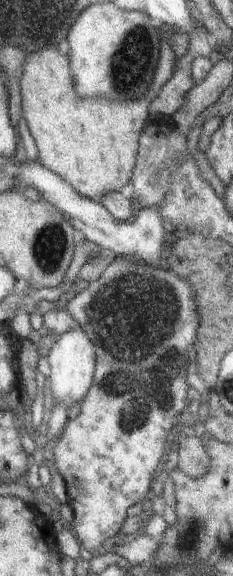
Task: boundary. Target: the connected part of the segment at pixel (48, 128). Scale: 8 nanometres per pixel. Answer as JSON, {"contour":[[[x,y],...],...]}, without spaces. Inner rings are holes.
{"contour":[[[157,25],[162,30],[160,58],[154,80],[148,92],[138,100],[102,100],[78,98],[72,84],[68,55],[56,48],[40,48],[25,58],[24,72],[20,76],[22,111],[30,134],[38,147],[38,162],[68,182],[80,196],[102,202],[106,192],[126,191],[136,164],[138,138],[144,122],[149,119],[149,108],[162,86],[175,71],[177,54],[172,50],[168,36],[178,30]]]}

